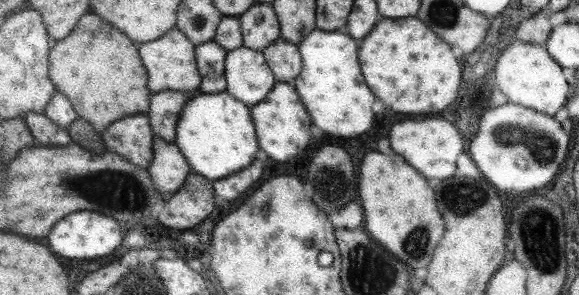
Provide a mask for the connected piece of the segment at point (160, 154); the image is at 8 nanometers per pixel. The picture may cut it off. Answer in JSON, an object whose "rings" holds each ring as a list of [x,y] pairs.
{"rings":[[[154,137],[153,151],[154,158],[147,172],[150,173],[154,187],[162,195],[168,196],[181,188],[190,172],[190,165],[175,144],[161,137]]]}

